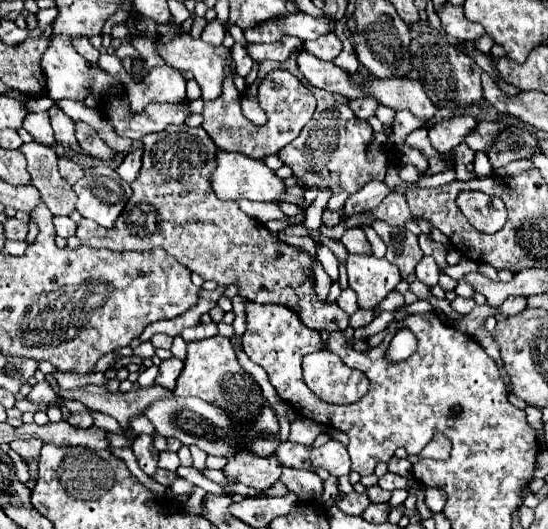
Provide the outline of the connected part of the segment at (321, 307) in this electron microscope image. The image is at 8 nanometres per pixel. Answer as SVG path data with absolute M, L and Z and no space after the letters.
M194 128L182 132L162 130L146 134L142 142L142 168L132 182L132 198L114 228L102 230L96 222L82 218L76 230L80 244L118 252L144 252L160 246L204 280L216 280L222 286L238 282L240 296L248 300L292 306L308 328L344 330L350 324L350 314L338 302L316 296L314 256L310 252L276 240L262 222L244 214L236 202L216 198L210 176L216 168L218 148L202 128L196 128L196 132Z

